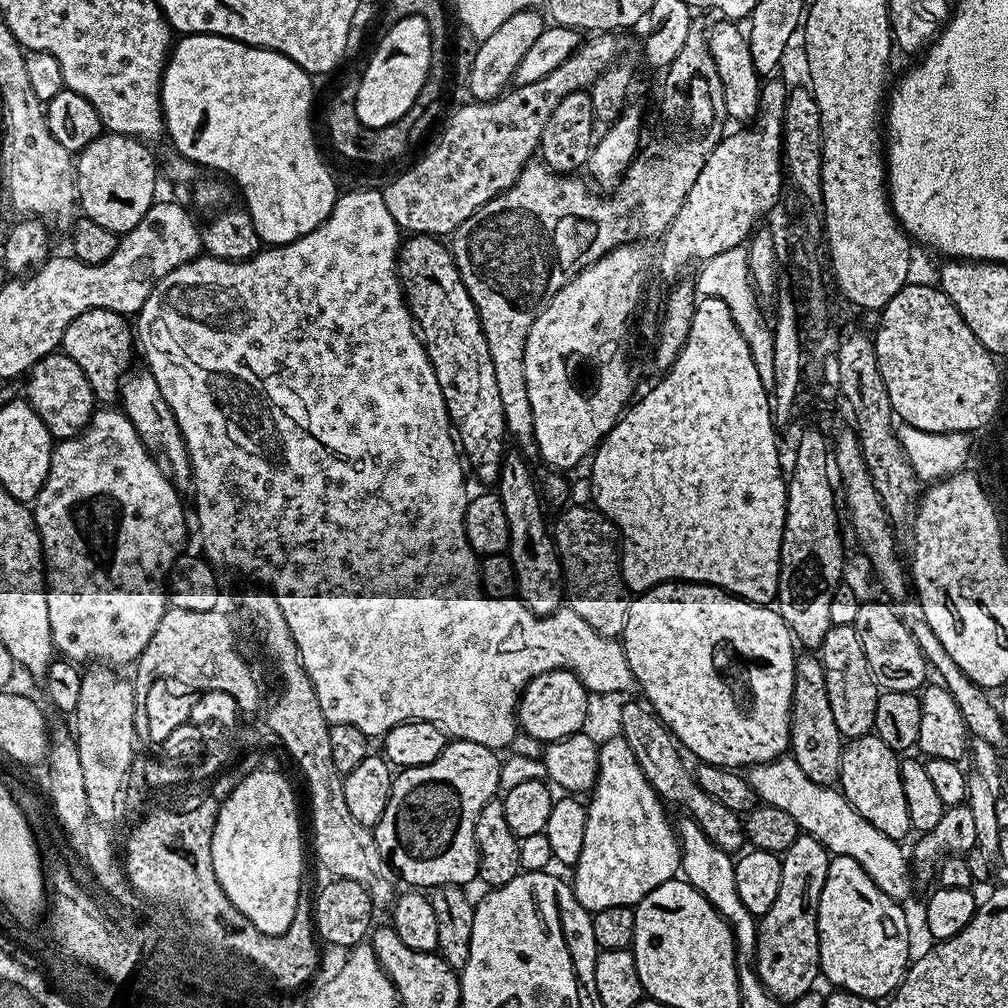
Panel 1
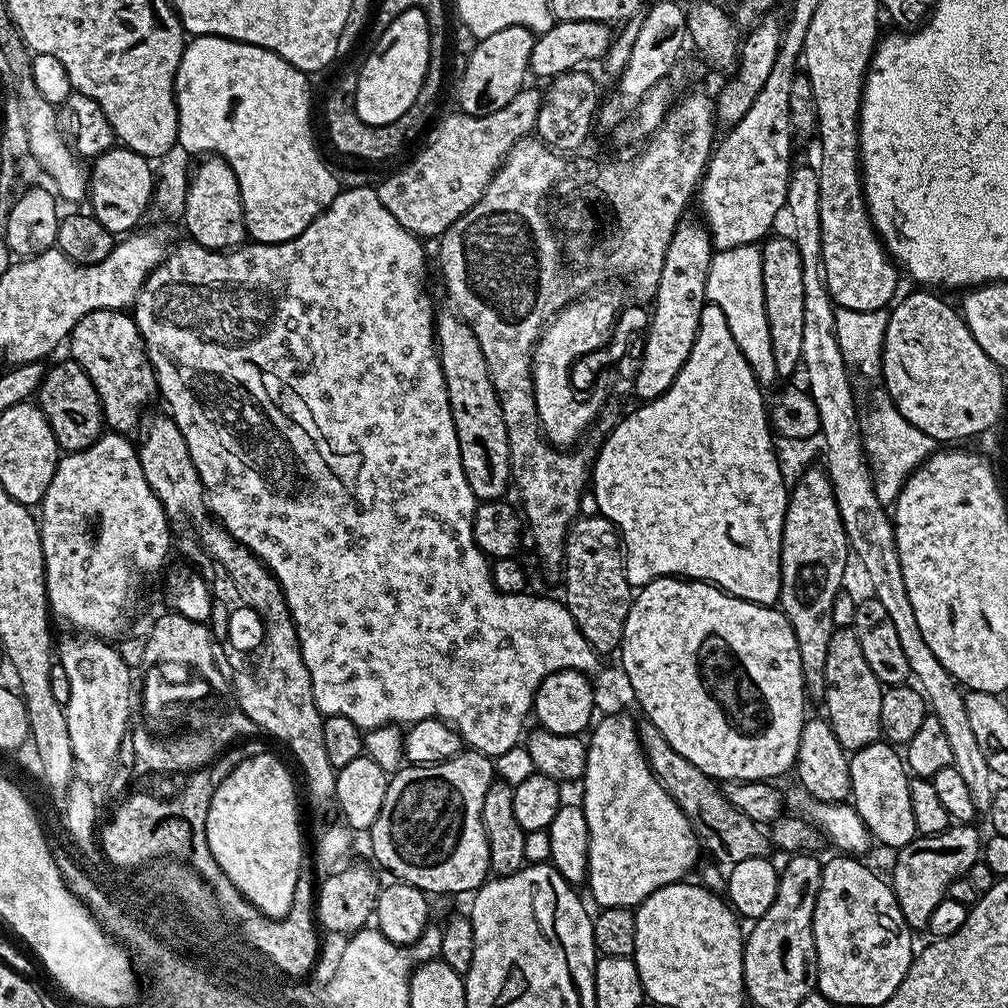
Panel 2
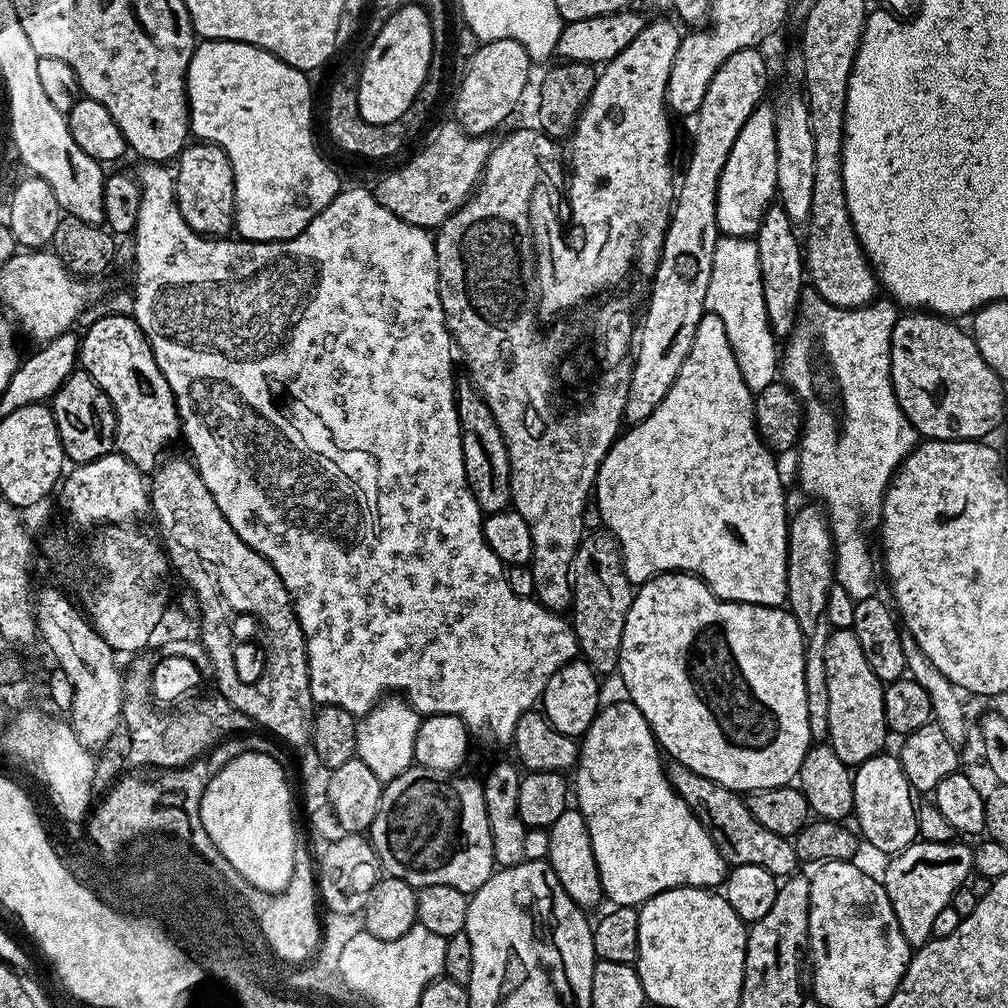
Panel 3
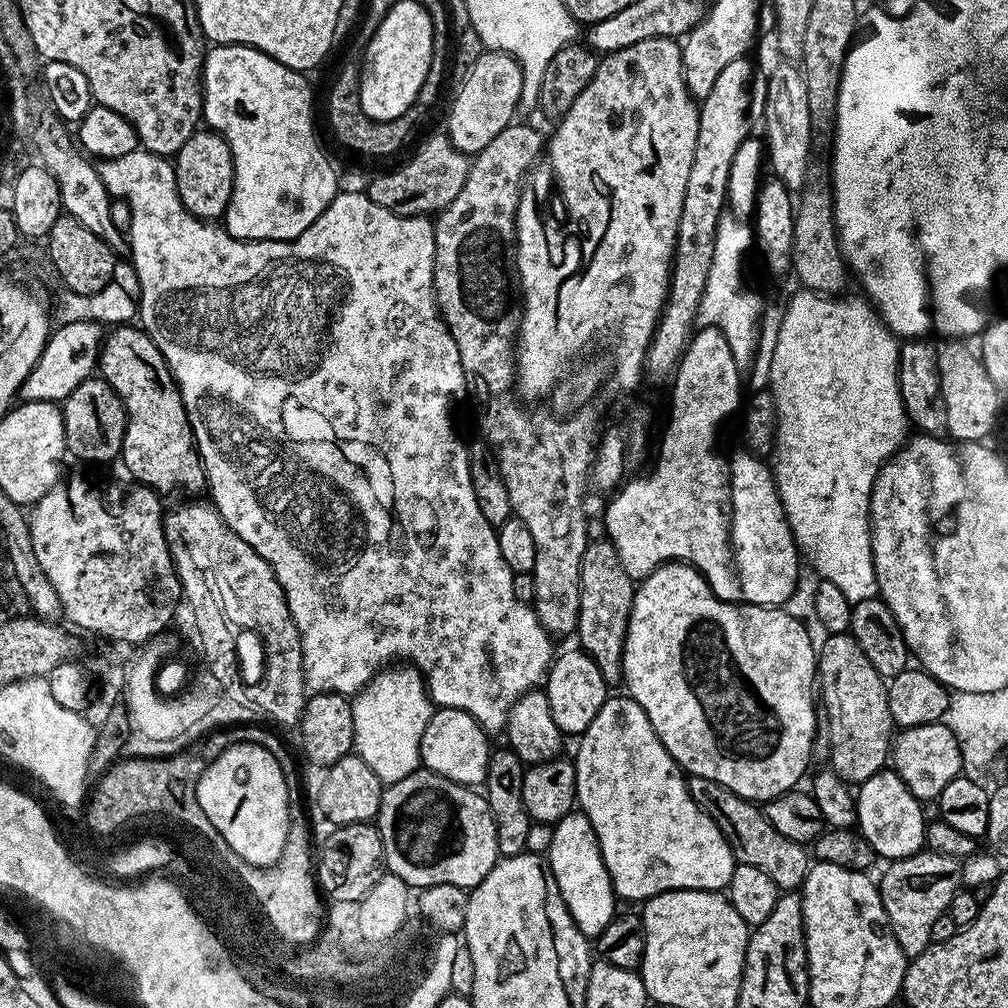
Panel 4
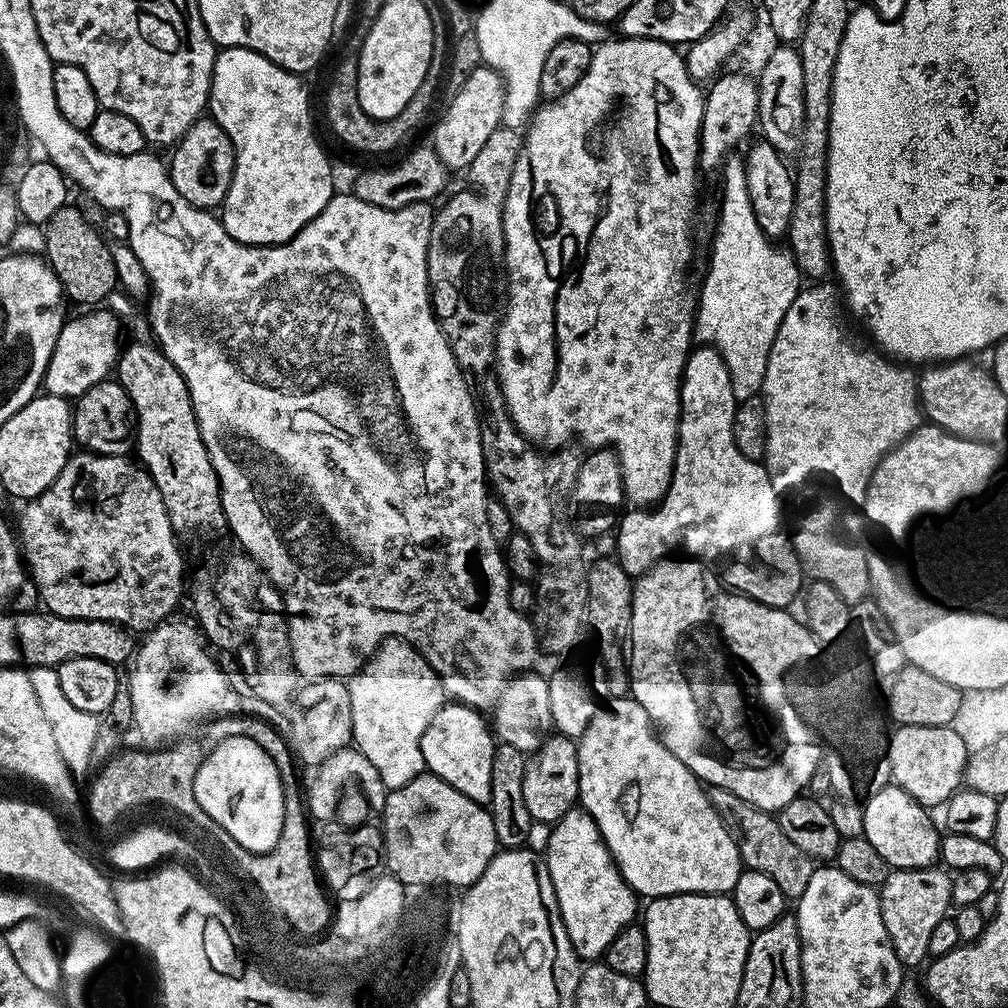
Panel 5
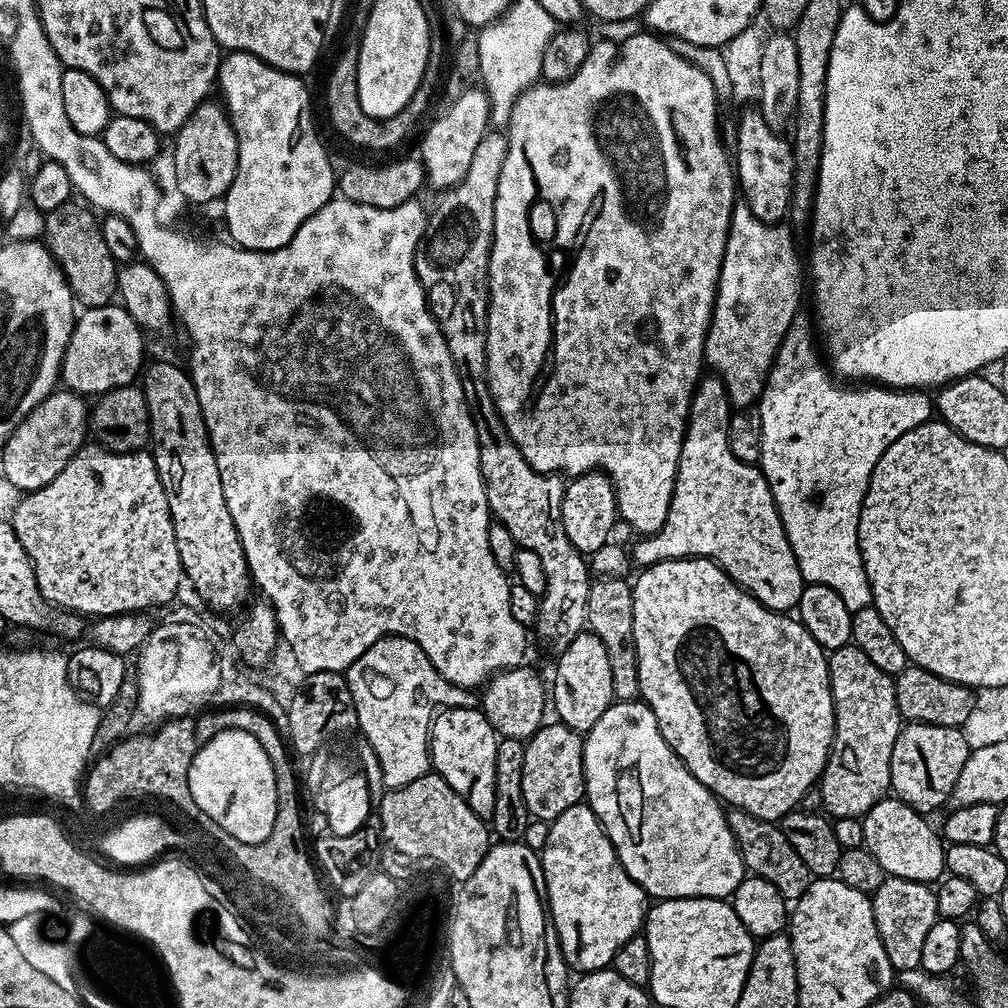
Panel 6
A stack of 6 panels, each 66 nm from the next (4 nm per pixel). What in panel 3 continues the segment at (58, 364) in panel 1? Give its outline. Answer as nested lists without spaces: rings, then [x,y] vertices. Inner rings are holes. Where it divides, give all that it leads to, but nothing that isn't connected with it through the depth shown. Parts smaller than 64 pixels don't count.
[[[74,370],[62,382],[62,386],[54,393],[50,401],[52,417],[58,430],[58,438],[62,442],[65,457],[73,465],[94,462],[102,458],[116,446],[116,415],[110,398],[83,370]]]

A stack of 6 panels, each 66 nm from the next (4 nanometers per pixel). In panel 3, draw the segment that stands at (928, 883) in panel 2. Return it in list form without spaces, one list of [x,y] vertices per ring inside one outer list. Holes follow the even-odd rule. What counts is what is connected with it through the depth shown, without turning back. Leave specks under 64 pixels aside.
[[[917,839],[915,844],[906,846],[906,850],[895,853],[892,860],[884,868],[882,883],[886,890],[886,898],[890,898],[890,906],[894,910],[894,918],[898,918],[898,926],[906,938],[906,942],[913,949],[922,947],[929,940],[933,939],[934,917],[950,907],[956,891],[965,887],[973,875],[972,867],[973,845],[968,842],[961,842],[959,839],[950,842],[926,842]]]

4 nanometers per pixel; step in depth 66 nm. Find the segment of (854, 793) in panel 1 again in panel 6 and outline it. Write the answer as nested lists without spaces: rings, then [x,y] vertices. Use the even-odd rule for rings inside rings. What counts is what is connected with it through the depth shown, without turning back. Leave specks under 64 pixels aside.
[[[885,798],[862,817],[864,825],[864,847],[877,860],[889,876],[910,878],[914,882],[932,884],[945,875],[945,841],[941,833],[927,824],[925,817],[911,808],[905,800]]]

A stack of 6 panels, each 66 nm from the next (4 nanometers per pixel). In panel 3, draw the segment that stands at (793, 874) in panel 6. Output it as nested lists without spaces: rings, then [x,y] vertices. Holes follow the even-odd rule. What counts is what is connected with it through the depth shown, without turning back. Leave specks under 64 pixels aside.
[[[675,762],[669,763],[666,771],[668,781],[682,802],[686,802],[692,812],[706,821],[714,846],[718,846],[729,865],[762,866],[762,870],[770,870],[770,874],[777,878],[791,876],[797,871],[793,841],[789,837],[774,834],[774,830],[766,830],[766,826],[754,818],[749,801],[741,793],[732,792],[710,778],[702,778],[702,774],[694,774],[694,770]]]

